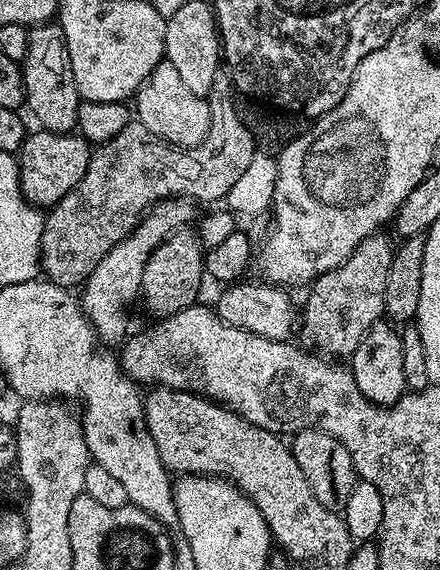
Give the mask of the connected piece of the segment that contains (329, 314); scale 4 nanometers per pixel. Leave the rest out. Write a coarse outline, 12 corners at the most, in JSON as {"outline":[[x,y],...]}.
{"outline":[[379,231],[309,286],[311,350],[348,359],[383,320],[396,248]]}

